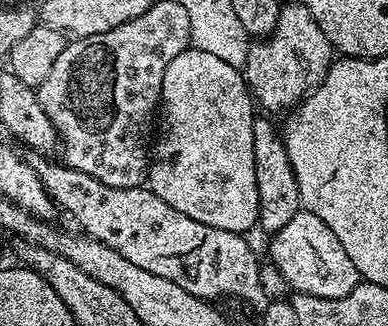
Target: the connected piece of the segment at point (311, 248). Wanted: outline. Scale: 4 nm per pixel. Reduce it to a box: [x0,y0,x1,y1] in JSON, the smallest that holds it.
[269,209,361,298]

